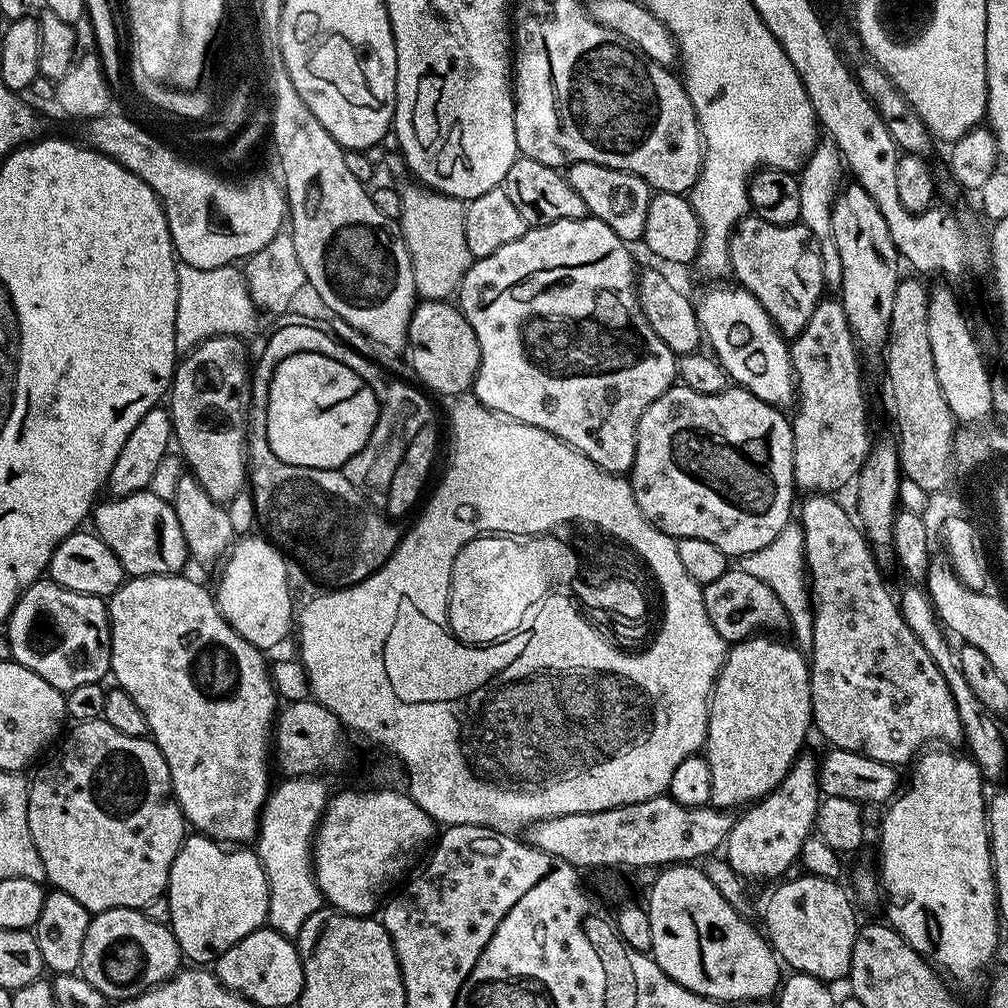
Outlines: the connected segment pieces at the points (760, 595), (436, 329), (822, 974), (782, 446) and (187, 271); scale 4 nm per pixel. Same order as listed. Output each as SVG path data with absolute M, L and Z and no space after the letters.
M739 566L729 567L722 578L703 585L706 618L718 630L718 634L725 642L739 642L757 634L780 634L789 627L786 606L778 602L778 594L754 578L754 574L746 574L746 570Z
M424 300L415 305L408 326L407 354L412 359L412 368L416 371L417 378L421 381L416 380L429 393L437 392L440 396L452 396L451 398L463 397L471 389L480 365L478 338L470 326L470 322L466 322L466 318L460 313L460 309L455 303L442 300Z
M802 875L797 881L783 881L775 885L776 893L768 900L768 905L762 908L762 916L764 912L764 924L762 923L763 931L766 933L766 939L772 946L772 951L776 953L777 957L785 965L792 967L793 973L801 972L802 974L810 974L814 978L823 980L825 982L833 982L832 980L844 980L850 970L850 962L852 961L852 951L854 950L854 942L856 941L856 933L858 931L858 923L856 924L856 912L852 909L854 900L851 895L848 896L839 887L841 886L837 881L827 880L826 878L818 878L817 876Z
M683 386L667 388L642 414L638 422L638 434L636 435L636 449L634 450L634 462L630 473L630 483L634 490L634 498L638 502L638 510L658 530L662 530L667 536L676 540L682 538L702 538L705 542L711 542L718 546L718 550L725 552L729 558L739 558L762 550L793 519L794 504L792 508L792 492L797 491L796 479L794 478L794 434L792 433L791 419L783 416L781 409L774 404L762 402L754 394L750 394L745 388L730 386L724 392L718 394L698 394L694 390Z
M189 264L177 265L178 307L175 310L175 346L177 353L187 354L212 336L246 338L258 331L257 307L248 291L243 271L235 265L214 270L198 270Z

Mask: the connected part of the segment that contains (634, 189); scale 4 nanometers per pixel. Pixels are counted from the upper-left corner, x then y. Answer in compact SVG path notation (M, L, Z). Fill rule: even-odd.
M578 162L569 164L566 175L570 186L574 186L574 191L586 202L588 214L595 216L597 220L606 222L618 238L625 242L639 241L646 230L646 214L650 210L654 192L649 188L646 181L638 178L629 172L607 168L594 162Z

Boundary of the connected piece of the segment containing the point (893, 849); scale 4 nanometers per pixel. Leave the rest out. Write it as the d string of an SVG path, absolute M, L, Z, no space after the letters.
M936 750L925 751L911 765L908 789L905 792L903 789L887 805L888 813L880 824L878 880L883 895L884 892L888 895L887 923L919 956L930 957L931 963L957 989L974 988L980 982L984 967L996 956L1002 931L992 867L992 841L988 835L986 784L971 755L959 756L956 750L932 751Z

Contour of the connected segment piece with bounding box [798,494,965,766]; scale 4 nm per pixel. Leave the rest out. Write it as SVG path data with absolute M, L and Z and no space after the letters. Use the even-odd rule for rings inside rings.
M812 494L805 500L808 501L801 508L799 505L798 508L798 523L804 529L804 563L806 575L810 581L810 595L814 609L814 638L810 653L810 690L812 691L812 723L815 731L820 731L829 740L832 748L845 748L854 754L862 754L871 760L893 766L901 766L900 764L904 763L907 765L921 750L935 745L932 744L935 740L941 740L944 743L941 745L944 746L956 746L959 741L961 743L965 739L964 727L952 701L950 686L946 686L946 678L942 676L942 670L938 670L938 666L934 666L934 658L930 658L930 654L926 654L926 646L922 646L922 642L918 642L914 630L910 630L910 626L906 626L900 613L897 597L893 593L891 596L887 586L884 585L884 576L880 573L875 558L872 557L871 550L873 551L873 549L870 547L865 533L858 527L857 521L853 519L850 512L850 517L848 517L847 510L831 495Z

